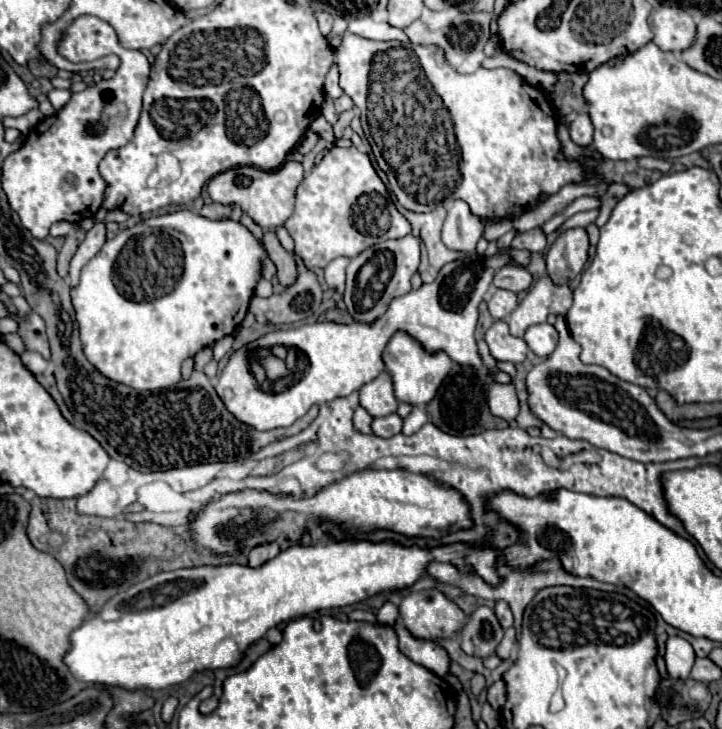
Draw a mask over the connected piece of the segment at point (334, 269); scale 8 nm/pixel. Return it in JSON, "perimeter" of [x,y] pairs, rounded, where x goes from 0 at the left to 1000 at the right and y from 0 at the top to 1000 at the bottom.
{"perimeter":[[[467,354],[450,368],[450,387],[456,395],[467,398],[470,403],[478,401],[478,368],[483,362],[483,354]]]}

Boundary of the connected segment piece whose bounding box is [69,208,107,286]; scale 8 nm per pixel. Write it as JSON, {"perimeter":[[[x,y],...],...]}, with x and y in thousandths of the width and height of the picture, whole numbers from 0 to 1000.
{"perimeter":[[[140,285],[132,299],[134,299],[134,307],[120,318],[118,329],[109,335],[101,357],[98,357],[98,368],[96,368],[96,384],[98,384],[98,392],[107,392],[109,390],[109,376],[112,376],[112,368],[140,343],[143,332],[145,332],[145,307],[143,307],[143,299],[145,299],[145,288]]]}

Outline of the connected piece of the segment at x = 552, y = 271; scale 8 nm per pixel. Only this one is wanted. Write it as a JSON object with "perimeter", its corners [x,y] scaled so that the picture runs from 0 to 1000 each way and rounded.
{"perimeter":[[[794,313],[771,324],[758,346],[758,376],[766,390],[783,390],[794,384],[813,359],[816,329],[810,313]]]}

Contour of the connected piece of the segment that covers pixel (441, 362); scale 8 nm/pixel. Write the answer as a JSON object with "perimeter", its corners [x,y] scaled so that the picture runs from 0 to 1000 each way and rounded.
{"perimeter":[[[547,455],[542,461],[542,466],[530,483],[530,497],[544,519],[550,549],[564,551],[569,557],[589,557],[600,546],[600,538],[605,538],[611,521],[619,516],[619,510],[627,499],[616,483],[591,483],[564,455]]]}

